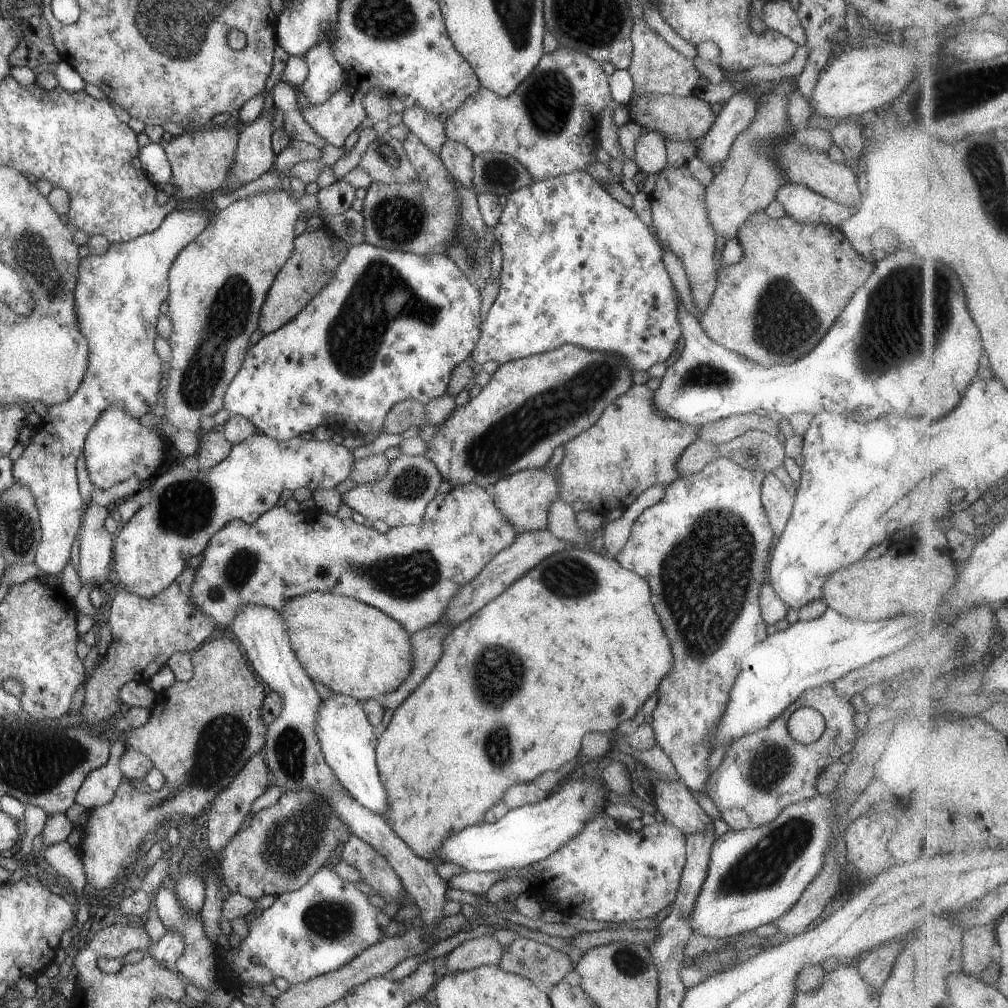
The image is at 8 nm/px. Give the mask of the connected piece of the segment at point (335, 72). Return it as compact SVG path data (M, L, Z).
M325 41L311 45L302 57L308 66L308 73L298 88L305 96L307 106L320 105L334 90L346 84L342 68Z

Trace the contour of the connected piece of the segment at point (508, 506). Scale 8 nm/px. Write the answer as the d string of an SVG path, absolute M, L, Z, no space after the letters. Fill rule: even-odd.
M525 469L509 476L496 480L488 491L492 496L494 507L504 516L504 519L517 533L525 531L540 531L548 528L548 508L555 500L559 499L557 494L557 477L553 472L538 469Z

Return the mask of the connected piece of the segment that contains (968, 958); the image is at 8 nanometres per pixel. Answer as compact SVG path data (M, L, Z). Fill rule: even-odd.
M996 925L974 926L965 934L965 974L981 976L991 964L991 950L998 938Z

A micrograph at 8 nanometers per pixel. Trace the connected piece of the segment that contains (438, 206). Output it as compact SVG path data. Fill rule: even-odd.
M408 133L406 138L401 142L402 148L404 148L405 155L409 160L409 163L413 165L415 172L417 174L416 179L410 183L399 183L392 185L386 185L385 183L371 181L369 186L365 189L365 196L362 199L362 210L361 216L364 218L363 228L364 228L364 242L372 244L373 246L378 246L379 248L384 248L385 250L394 251L411 251L418 255L426 255L429 251L435 251L436 253L444 254L444 248L448 245L448 240L453 236L454 228L460 219L460 213L458 212L458 200L454 194L454 186L459 185L452 178L452 176L447 172L447 169L443 166L438 155L431 153L422 142L413 133Z

